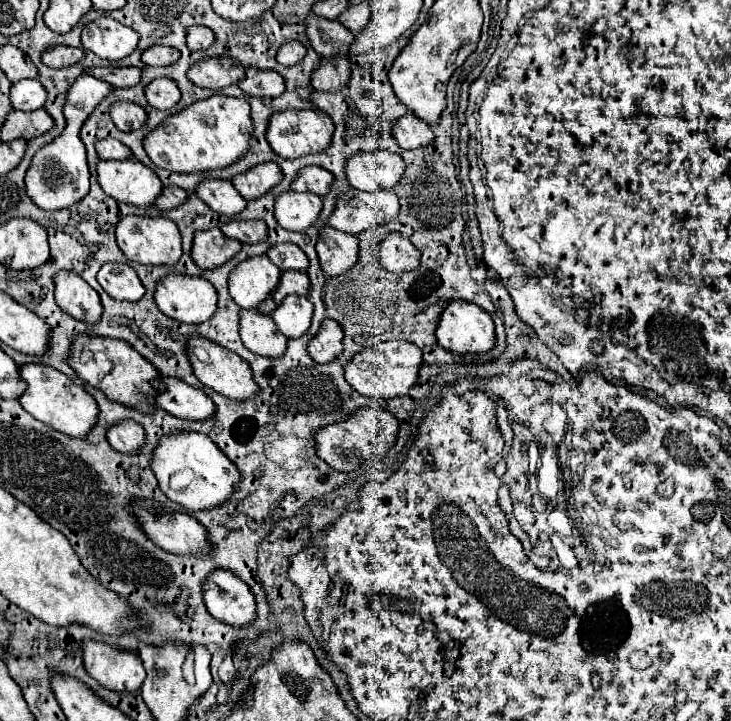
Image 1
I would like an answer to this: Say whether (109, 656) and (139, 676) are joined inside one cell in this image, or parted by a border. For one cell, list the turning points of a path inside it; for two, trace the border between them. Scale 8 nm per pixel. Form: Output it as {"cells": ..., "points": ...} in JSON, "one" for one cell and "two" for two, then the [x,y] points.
{"cells":"one","points":[[137,679]]}

